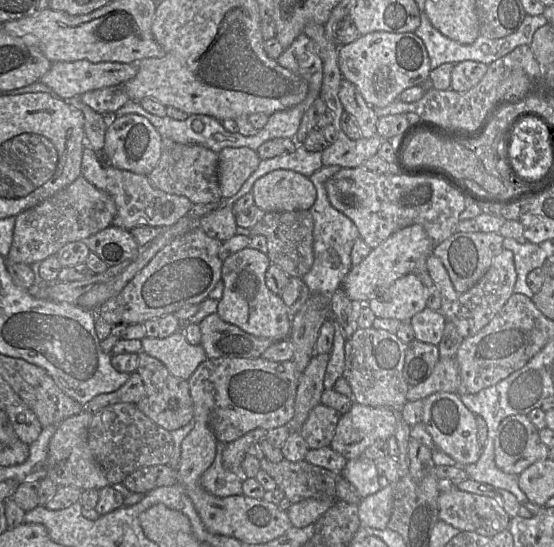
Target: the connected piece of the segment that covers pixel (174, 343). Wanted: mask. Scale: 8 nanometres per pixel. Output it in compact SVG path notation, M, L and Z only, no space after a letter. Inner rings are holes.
M181 329L166 338L146 336L141 343L141 351L162 362L172 375L185 380L208 358L201 344L189 343Z

